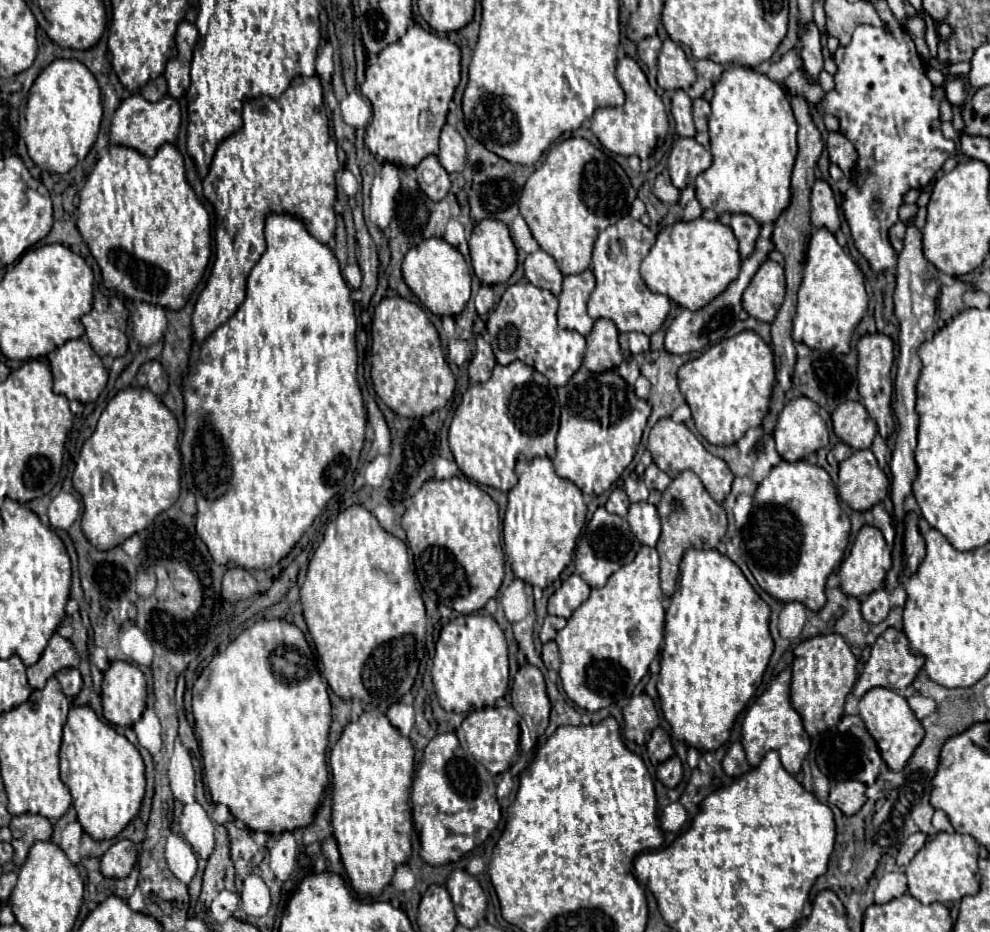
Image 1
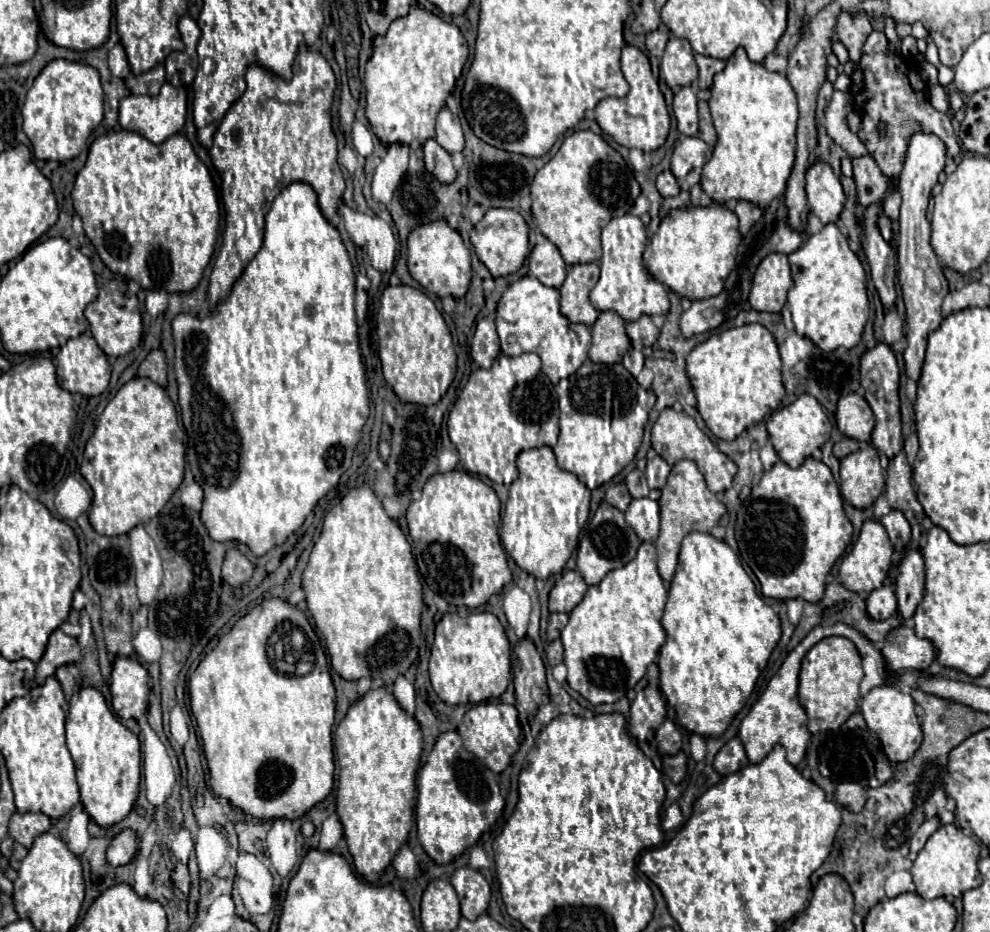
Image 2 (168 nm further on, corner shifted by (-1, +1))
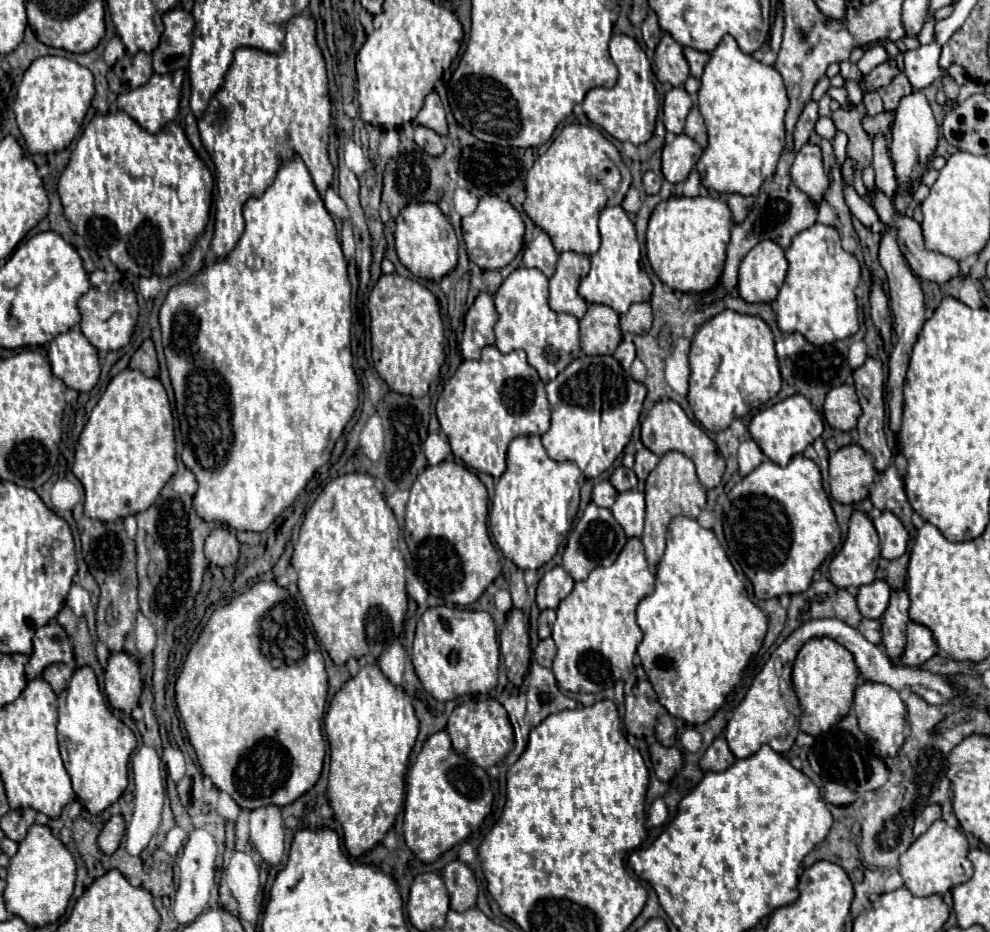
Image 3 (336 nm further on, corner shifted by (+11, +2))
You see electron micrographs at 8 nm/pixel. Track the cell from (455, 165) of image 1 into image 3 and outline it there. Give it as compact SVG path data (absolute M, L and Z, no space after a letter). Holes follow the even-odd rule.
M430 92L424 100L424 106L422 110L418 112L416 116L416 122L420 126L426 126L426 128L432 128L436 130L440 136L446 136L448 134L448 124L446 124L446 114L444 114L444 108L442 108L442 102L440 102L440 96L436 92Z

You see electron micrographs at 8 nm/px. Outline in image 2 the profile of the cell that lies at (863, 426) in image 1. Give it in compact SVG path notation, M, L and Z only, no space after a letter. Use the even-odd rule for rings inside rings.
M850 393L838 401L836 425L840 433L850 439L870 441L874 429L874 413L862 395Z

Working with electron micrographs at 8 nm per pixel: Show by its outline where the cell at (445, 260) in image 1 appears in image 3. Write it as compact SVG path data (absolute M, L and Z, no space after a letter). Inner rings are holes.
M408 204L408 208L402 208L396 218L394 240L400 262L418 278L440 280L456 268L458 240L448 216L442 214L438 204Z

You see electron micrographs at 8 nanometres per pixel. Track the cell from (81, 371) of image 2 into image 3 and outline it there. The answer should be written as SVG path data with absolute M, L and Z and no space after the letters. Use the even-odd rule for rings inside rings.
M78 326L56 336L48 350L54 376L64 380L68 388L90 392L100 376L98 350L86 340Z

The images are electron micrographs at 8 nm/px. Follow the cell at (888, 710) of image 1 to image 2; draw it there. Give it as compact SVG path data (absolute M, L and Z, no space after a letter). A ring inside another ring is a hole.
M880 685L868 691L868 695L860 701L860 713L866 719L866 725L870 731L874 731L882 743L882 749L890 761L904 763L908 761L922 741L922 727L914 713L914 699L906 693L896 691L894 685Z

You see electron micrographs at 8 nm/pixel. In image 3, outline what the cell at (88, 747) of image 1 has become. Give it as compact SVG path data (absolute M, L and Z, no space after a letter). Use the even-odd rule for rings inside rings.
M90 666L76 668L68 688L58 696L58 742L74 792L92 814L100 814L122 796L128 786L128 760L136 748L136 736L110 712Z

